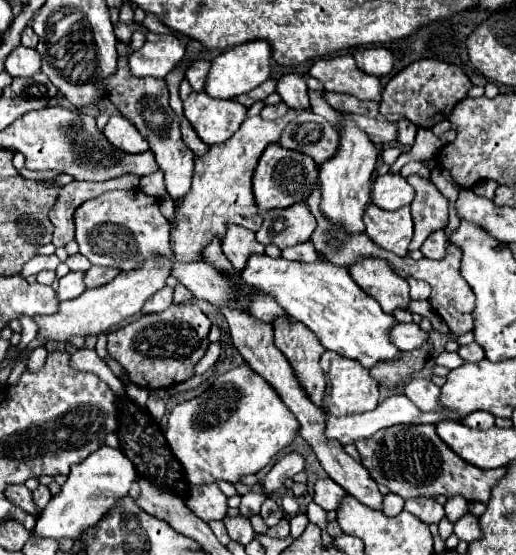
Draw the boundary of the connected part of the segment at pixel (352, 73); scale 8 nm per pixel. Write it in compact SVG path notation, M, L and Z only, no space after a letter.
M351 54L321 58L309 68L309 76L317 78L325 90L357 96L359 100L381 100L381 82L377 76L365 74L355 66Z

